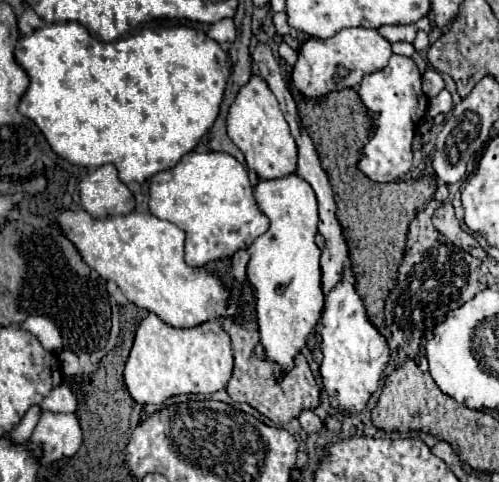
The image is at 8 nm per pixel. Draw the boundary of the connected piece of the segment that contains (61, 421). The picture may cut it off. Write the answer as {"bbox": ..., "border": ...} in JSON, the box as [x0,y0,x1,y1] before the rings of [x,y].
{"bbox":[31,412,81,464],"border":[[[43,412],[31,440],[43,446],[43,464],[73,456],[81,446],[81,428],[75,414]]]}

